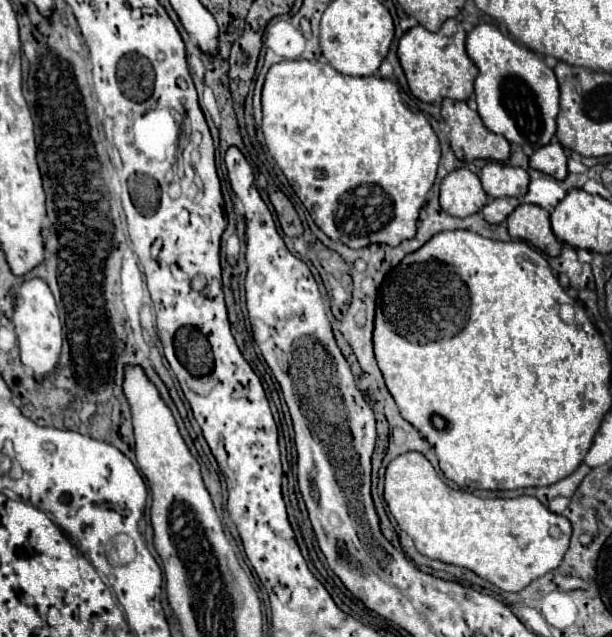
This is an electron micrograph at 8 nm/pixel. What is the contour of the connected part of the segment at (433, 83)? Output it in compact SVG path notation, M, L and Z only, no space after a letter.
M447 19L437 33L427 31L417 25L409 29L401 41L397 57L405 71L411 93L425 103L443 103L443 99L465 101L473 93L473 81L477 77L477 65L469 59L465 51L465 29L457 19Z

